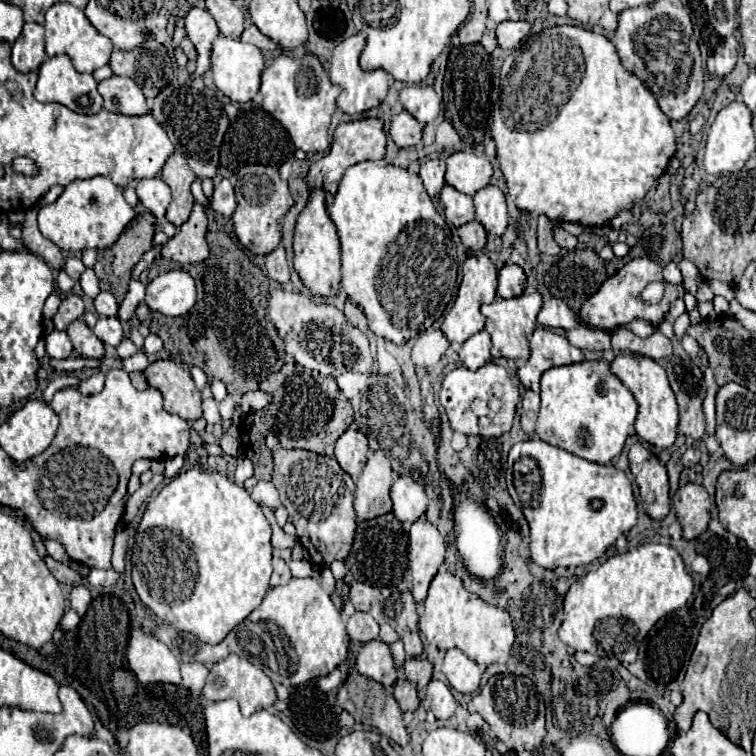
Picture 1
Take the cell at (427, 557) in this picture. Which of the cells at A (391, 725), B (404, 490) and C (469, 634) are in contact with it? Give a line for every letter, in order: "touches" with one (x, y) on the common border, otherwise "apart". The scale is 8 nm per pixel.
A: apart
B: touches (415, 520)
C: touches (429, 585)

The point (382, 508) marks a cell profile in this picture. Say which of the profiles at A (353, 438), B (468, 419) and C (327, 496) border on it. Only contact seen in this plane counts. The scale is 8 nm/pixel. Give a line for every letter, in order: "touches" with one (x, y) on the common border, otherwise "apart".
A: touches (363, 465)
B: apart
C: touches (352, 500)

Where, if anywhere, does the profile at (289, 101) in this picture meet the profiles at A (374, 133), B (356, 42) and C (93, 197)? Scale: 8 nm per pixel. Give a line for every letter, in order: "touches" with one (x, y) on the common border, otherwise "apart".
A: touches (330, 143)
B: touches (336, 85)
C: apart

